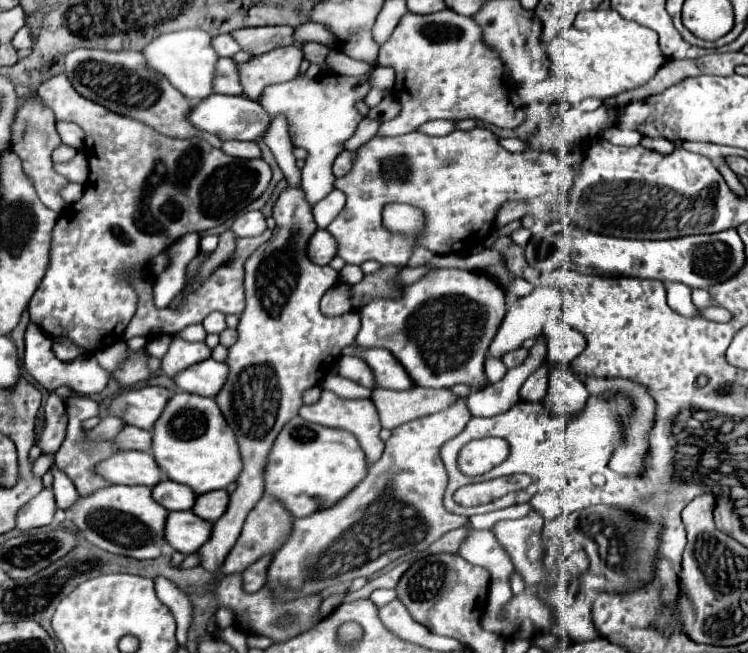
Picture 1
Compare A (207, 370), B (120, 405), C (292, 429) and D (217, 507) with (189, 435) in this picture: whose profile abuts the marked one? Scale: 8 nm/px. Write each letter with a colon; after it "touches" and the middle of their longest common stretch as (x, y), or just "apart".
A: touches (195, 393)
B: touches (162, 409)
C: apart
D: touches (211, 490)

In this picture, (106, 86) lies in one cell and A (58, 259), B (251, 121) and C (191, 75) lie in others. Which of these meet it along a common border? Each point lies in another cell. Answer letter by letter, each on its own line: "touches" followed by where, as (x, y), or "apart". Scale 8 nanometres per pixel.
A: touches (121, 114)
B: touches (189, 121)
C: touches (165, 78)

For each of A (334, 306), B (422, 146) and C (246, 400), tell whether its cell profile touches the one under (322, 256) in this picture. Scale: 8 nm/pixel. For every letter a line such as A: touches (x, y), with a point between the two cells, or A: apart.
A: apart
B: touches (334, 241)
C: touches (309, 257)

